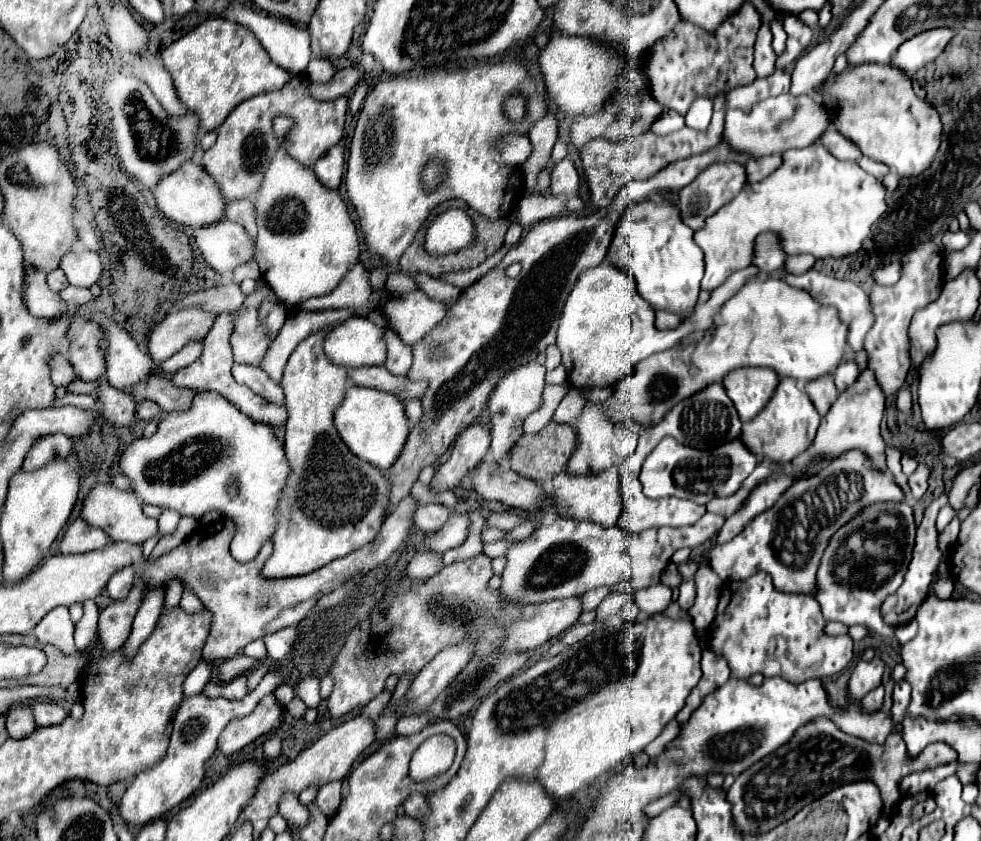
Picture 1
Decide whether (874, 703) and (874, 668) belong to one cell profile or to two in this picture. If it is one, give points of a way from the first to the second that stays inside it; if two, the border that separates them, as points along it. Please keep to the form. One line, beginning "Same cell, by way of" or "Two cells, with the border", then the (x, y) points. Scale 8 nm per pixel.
Two cells, with the border (859, 703), (860, 700), (862, 700), (862, 698), (870, 690), (877, 688), (882, 683)

